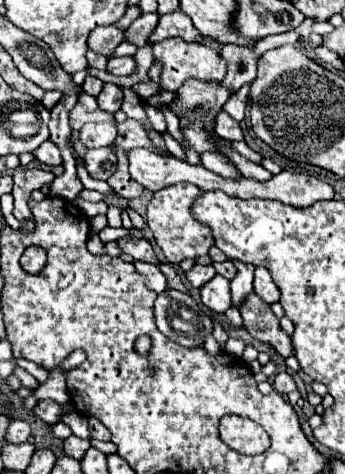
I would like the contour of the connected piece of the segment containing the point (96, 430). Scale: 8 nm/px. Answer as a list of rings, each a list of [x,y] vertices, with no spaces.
[[[89,418],[89,432],[91,432],[91,438],[105,440],[105,442],[111,440],[111,432],[97,418]]]

